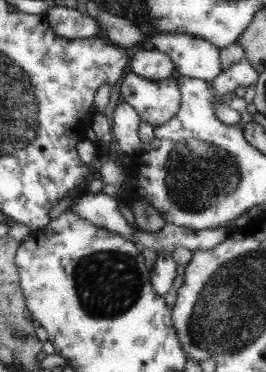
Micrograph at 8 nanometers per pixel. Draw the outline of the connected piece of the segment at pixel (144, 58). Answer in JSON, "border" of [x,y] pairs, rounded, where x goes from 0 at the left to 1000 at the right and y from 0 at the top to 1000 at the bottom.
{"border":[[[598,134],[504,137],[492,156],[492,196],[515,199],[568,220],[647,210],[662,188],[643,156]]]}

